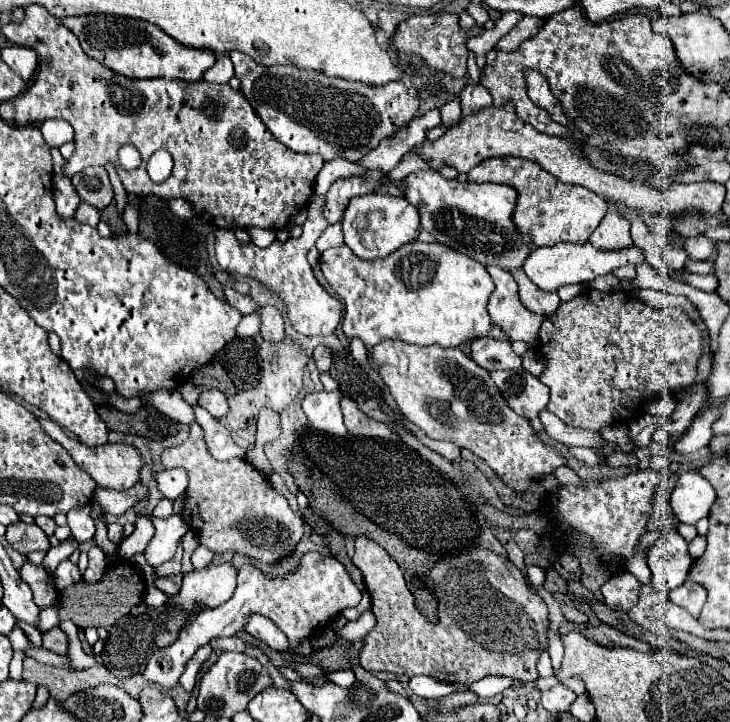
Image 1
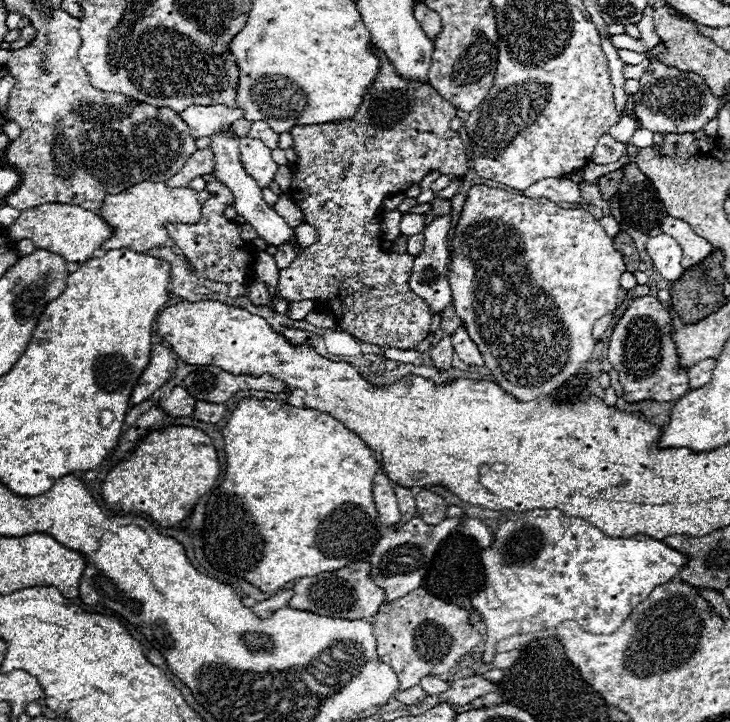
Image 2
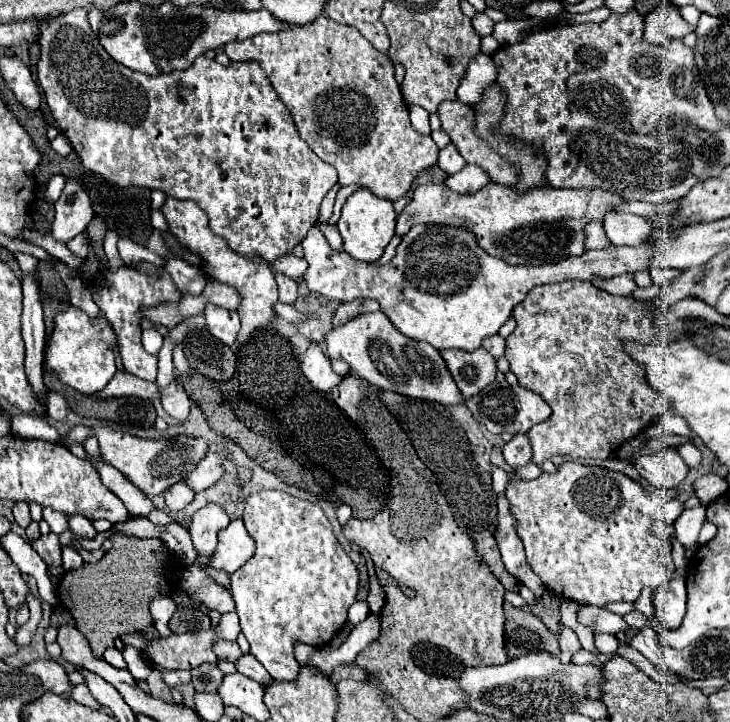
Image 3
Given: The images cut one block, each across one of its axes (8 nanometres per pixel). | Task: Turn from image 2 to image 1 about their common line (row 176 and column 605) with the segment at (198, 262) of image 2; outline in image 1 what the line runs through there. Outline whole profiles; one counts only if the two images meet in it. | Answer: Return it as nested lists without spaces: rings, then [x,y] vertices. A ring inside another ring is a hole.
[[[488,158],[474,166],[470,172],[470,182],[498,182],[516,188],[522,200],[530,200],[530,208],[516,208],[512,222],[518,234],[526,234],[532,246],[554,246],[558,242],[584,244],[596,230],[600,220],[608,212],[604,198],[596,196],[584,186],[560,182],[556,176],[548,174],[540,164],[524,158]]]

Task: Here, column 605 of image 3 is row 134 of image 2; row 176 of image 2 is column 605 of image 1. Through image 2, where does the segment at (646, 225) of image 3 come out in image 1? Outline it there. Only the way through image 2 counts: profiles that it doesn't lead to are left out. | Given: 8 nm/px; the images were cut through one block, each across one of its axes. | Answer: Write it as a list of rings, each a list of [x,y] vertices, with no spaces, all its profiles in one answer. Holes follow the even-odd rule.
[[[608,212],[604,216],[604,220],[600,222],[600,226],[592,232],[590,240],[592,246],[596,246],[598,250],[622,250],[632,246],[630,240],[630,224],[626,220],[620,220],[616,214]]]

